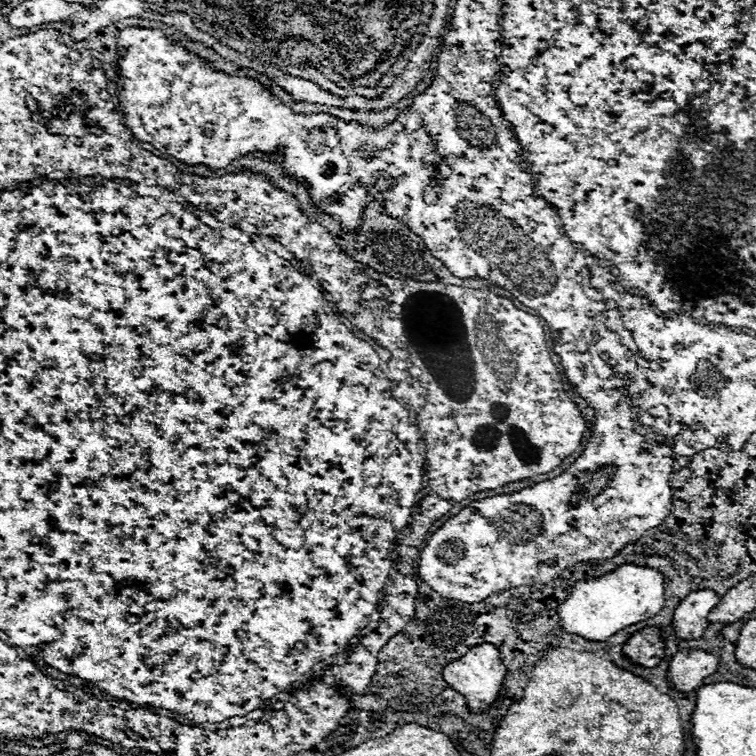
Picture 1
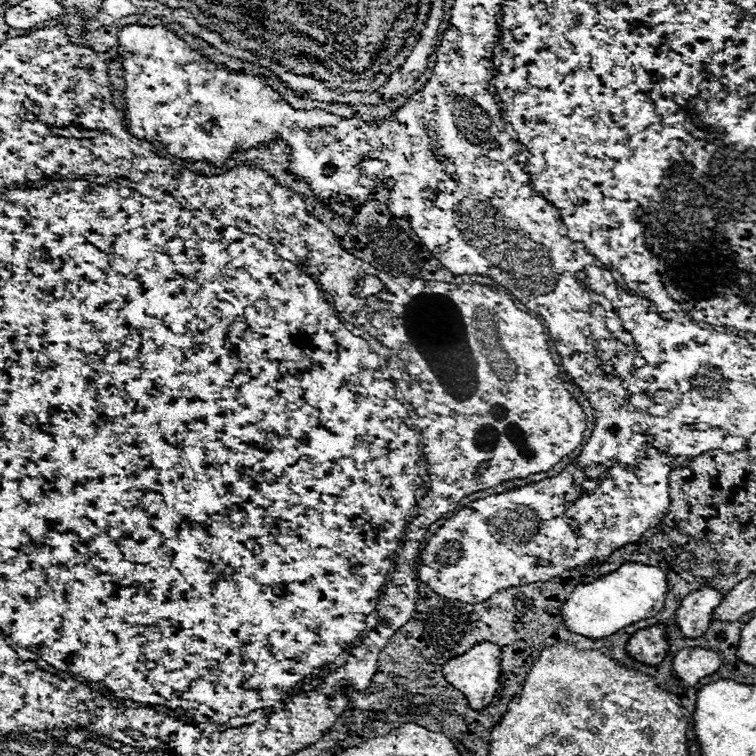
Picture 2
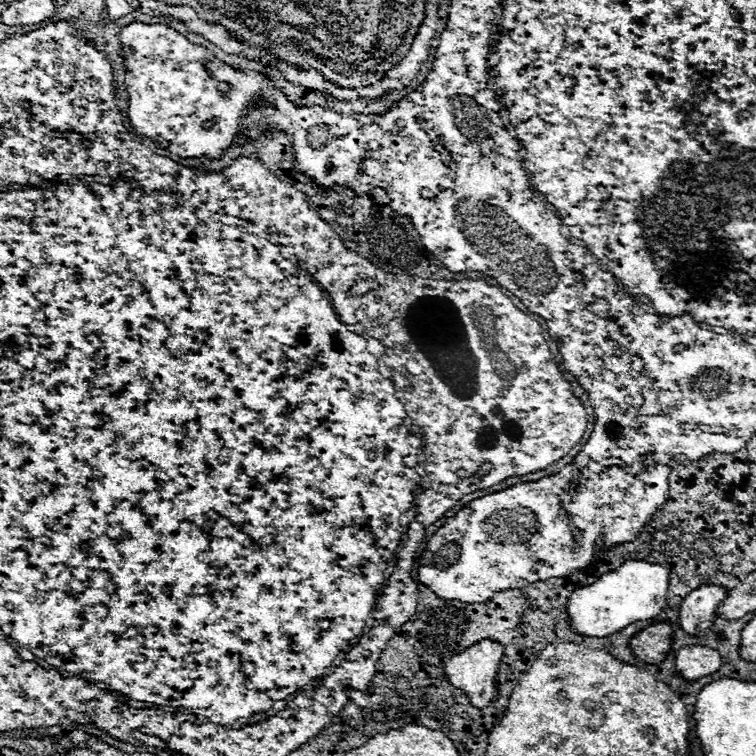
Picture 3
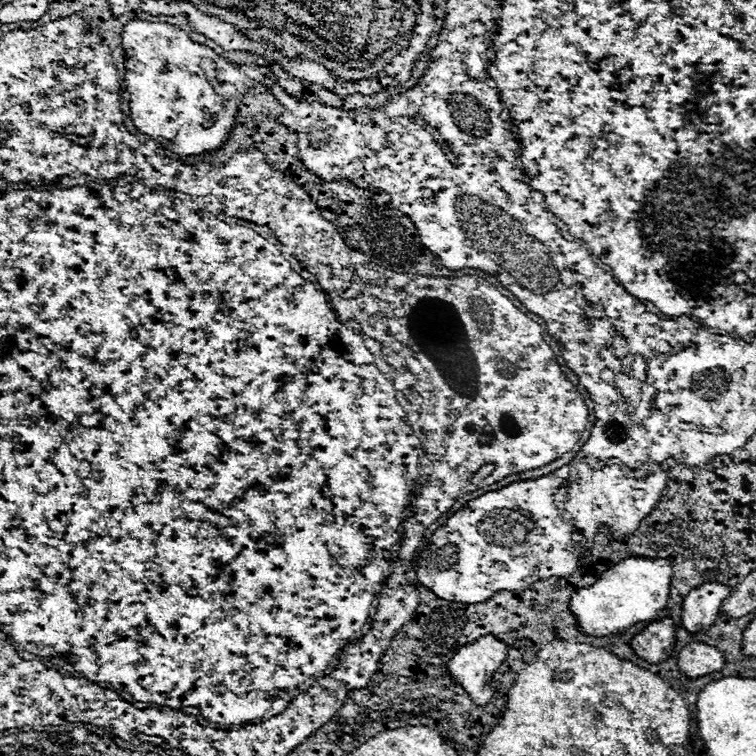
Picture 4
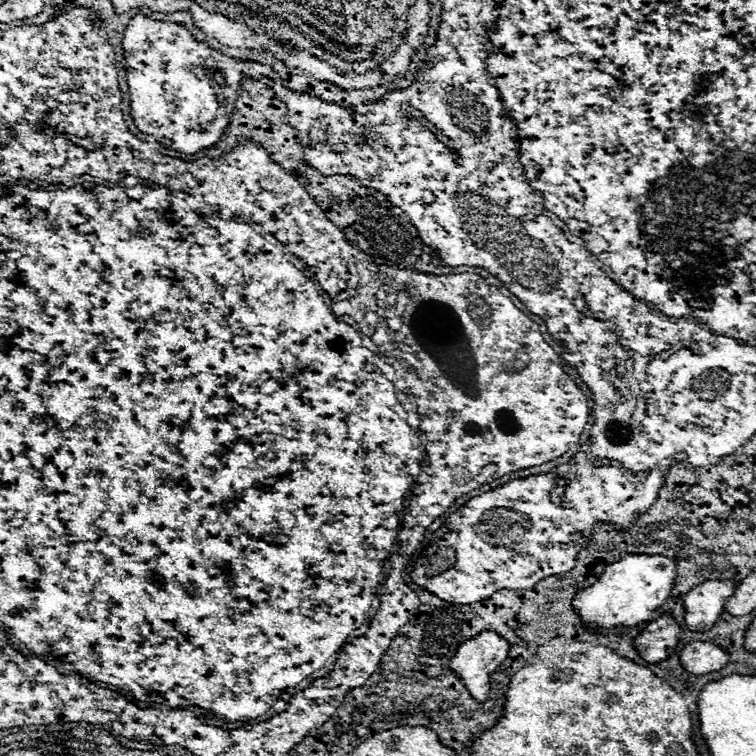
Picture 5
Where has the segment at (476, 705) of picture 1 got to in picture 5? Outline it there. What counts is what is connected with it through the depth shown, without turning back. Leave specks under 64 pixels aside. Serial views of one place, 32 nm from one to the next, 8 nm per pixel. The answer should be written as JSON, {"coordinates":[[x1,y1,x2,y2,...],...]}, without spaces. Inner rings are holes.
{"coordinates":[[484,630,458,648,450,666,462,676,468,692,478,702,484,702,490,692,490,674,508,658,508,652,510,644,506,638,492,630]]}

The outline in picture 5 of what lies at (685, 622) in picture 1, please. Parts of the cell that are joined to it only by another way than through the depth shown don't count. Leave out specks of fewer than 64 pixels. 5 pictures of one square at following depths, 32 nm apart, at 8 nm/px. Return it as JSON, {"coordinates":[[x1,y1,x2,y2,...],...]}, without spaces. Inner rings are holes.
{"coordinates":[[708,580,692,588,684,598,686,626,702,632,712,628,724,612,724,600,732,596,736,586,738,582,734,580]]}

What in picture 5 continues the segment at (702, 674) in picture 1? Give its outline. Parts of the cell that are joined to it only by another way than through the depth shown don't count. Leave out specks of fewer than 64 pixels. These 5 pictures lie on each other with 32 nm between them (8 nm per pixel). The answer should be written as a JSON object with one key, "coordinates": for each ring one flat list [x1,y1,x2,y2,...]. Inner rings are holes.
{"coordinates":[[694,640,694,642,686,644,684,650,680,652,682,666,696,676,716,672,716,670,724,668,728,664,728,660,730,660,730,654,712,642]]}

